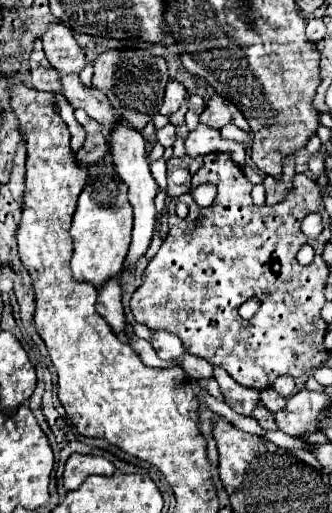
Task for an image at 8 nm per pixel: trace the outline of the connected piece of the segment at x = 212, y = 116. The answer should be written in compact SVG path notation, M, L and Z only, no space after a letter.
M213 94L201 114L201 122L211 126L211 128L223 128L227 124L235 124L241 130L249 130L249 124L245 120L245 116L225 98L221 98L219 94Z

